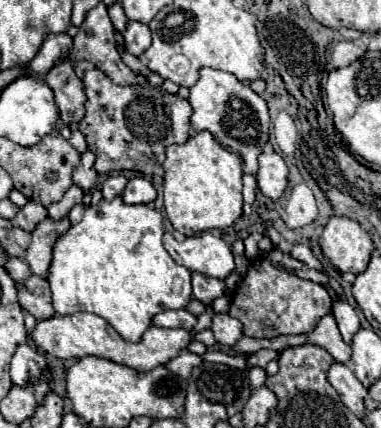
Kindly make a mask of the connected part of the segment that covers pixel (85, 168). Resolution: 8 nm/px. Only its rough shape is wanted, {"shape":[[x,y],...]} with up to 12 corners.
{"shape":[[81,154],[73,172],[75,186],[93,190],[99,174],[93,168],[95,154]]}

